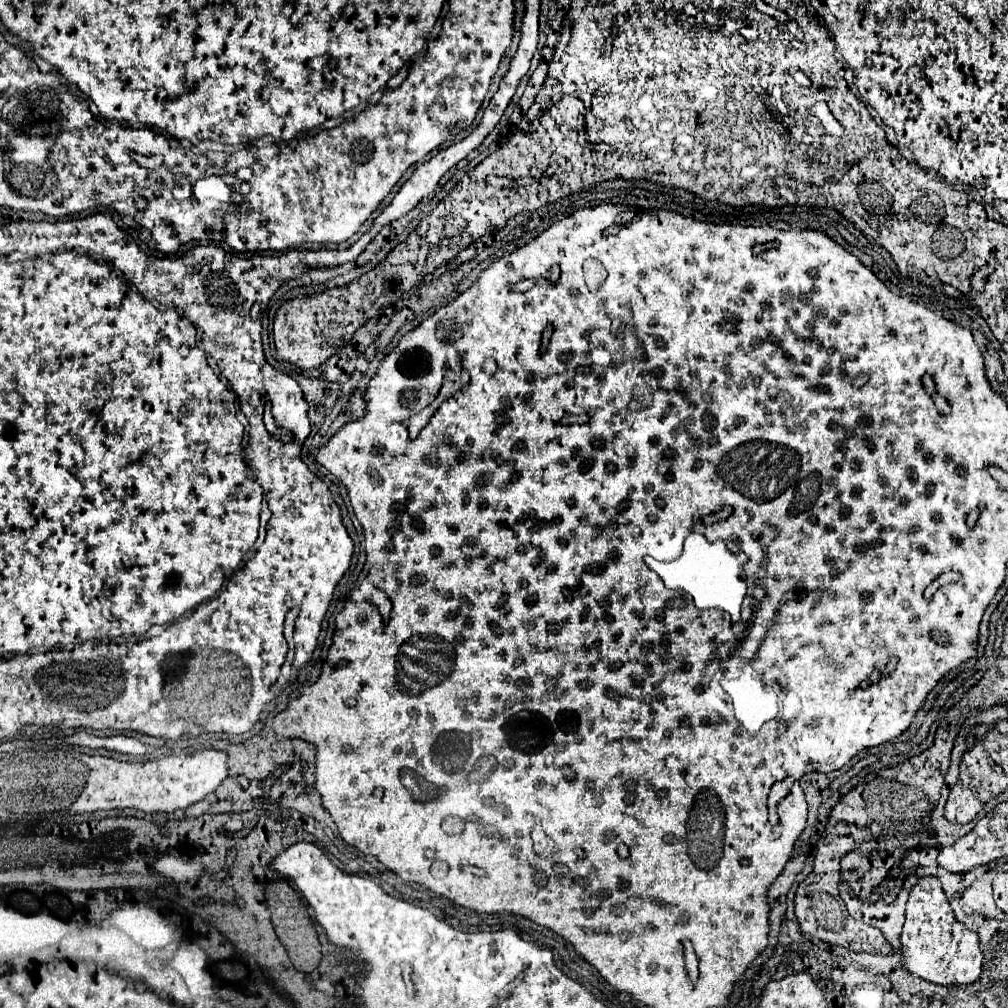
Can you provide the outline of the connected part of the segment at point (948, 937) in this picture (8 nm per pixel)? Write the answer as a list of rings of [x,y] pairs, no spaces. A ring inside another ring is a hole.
[[[923,876],[909,892],[907,920],[901,934],[901,956],[905,968],[927,982],[939,986],[973,984],[983,972],[983,952],[979,948],[979,934],[955,920],[949,900],[935,876]]]

